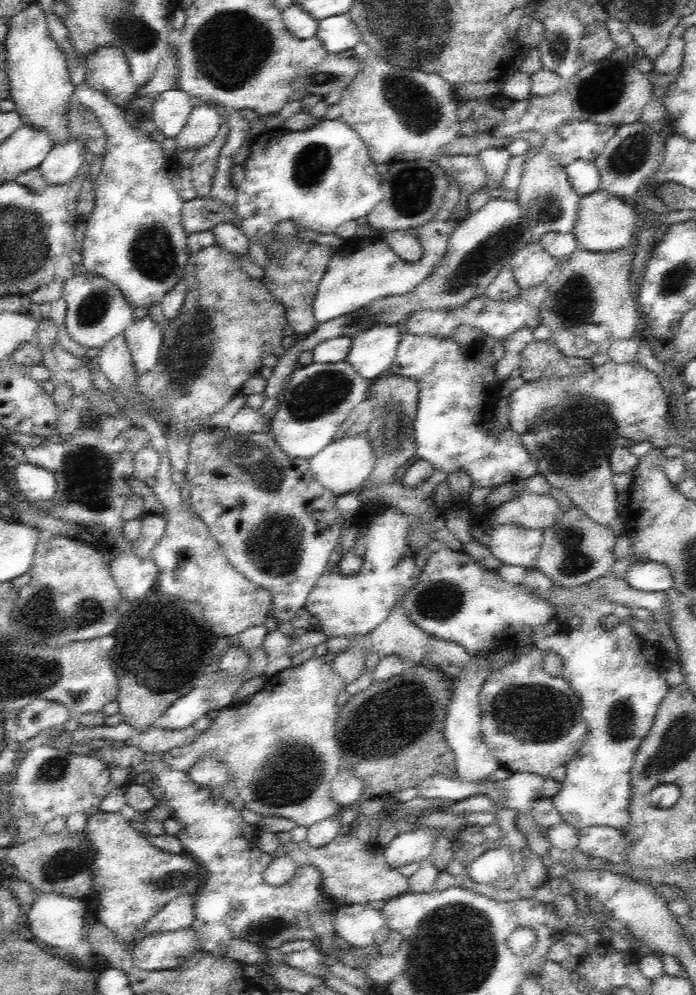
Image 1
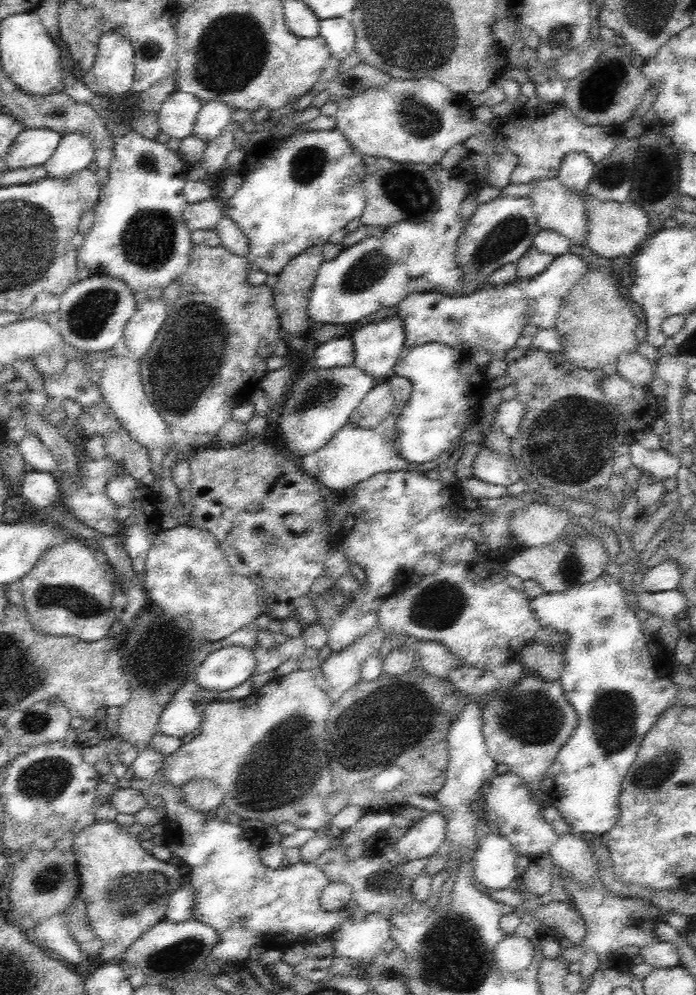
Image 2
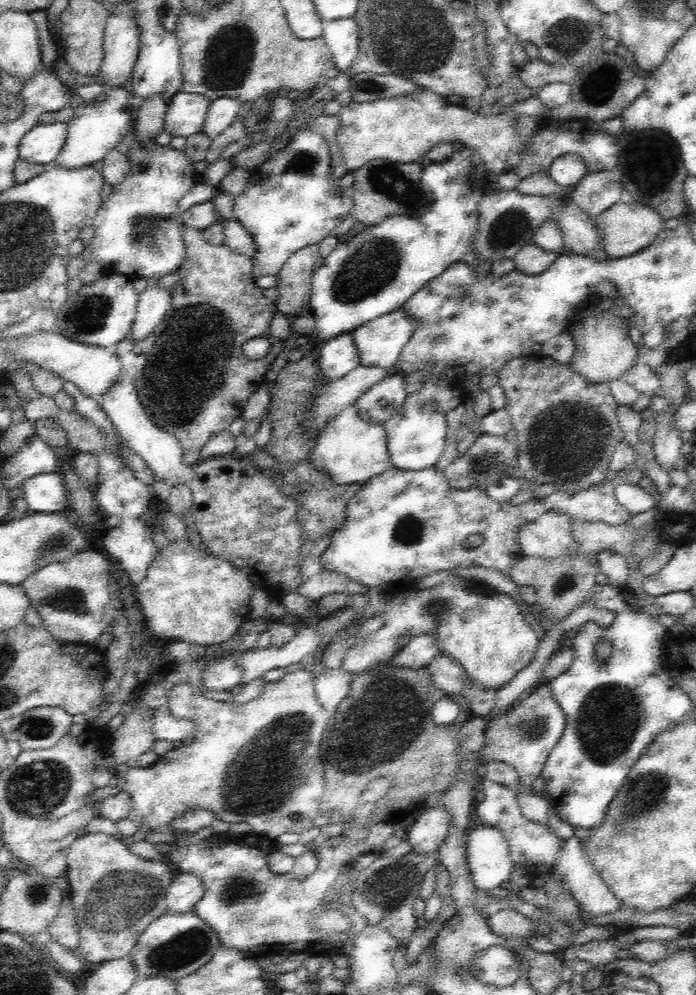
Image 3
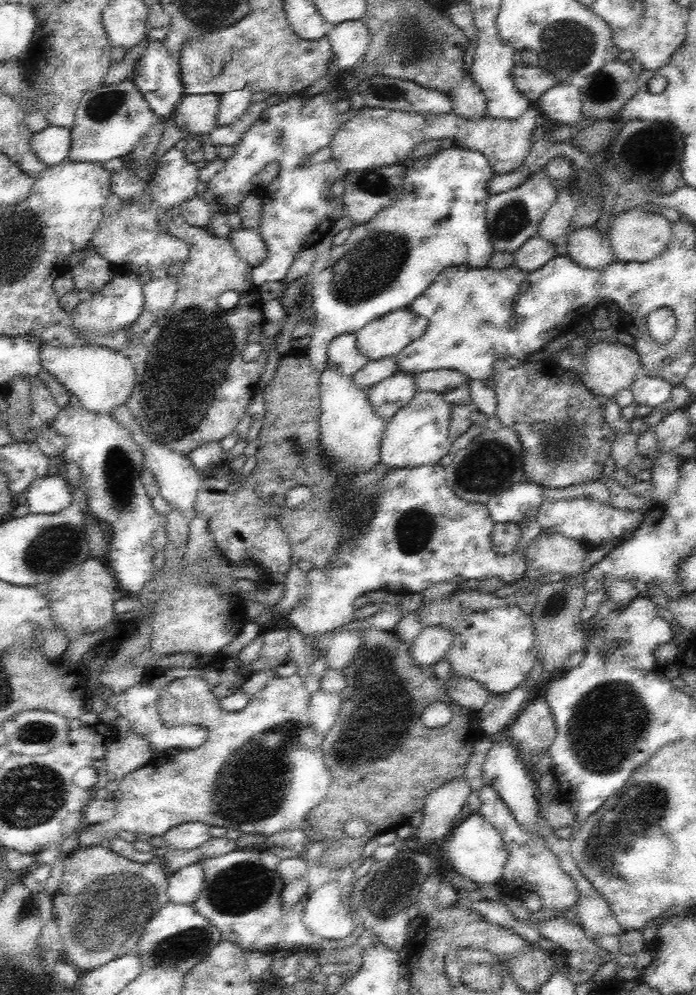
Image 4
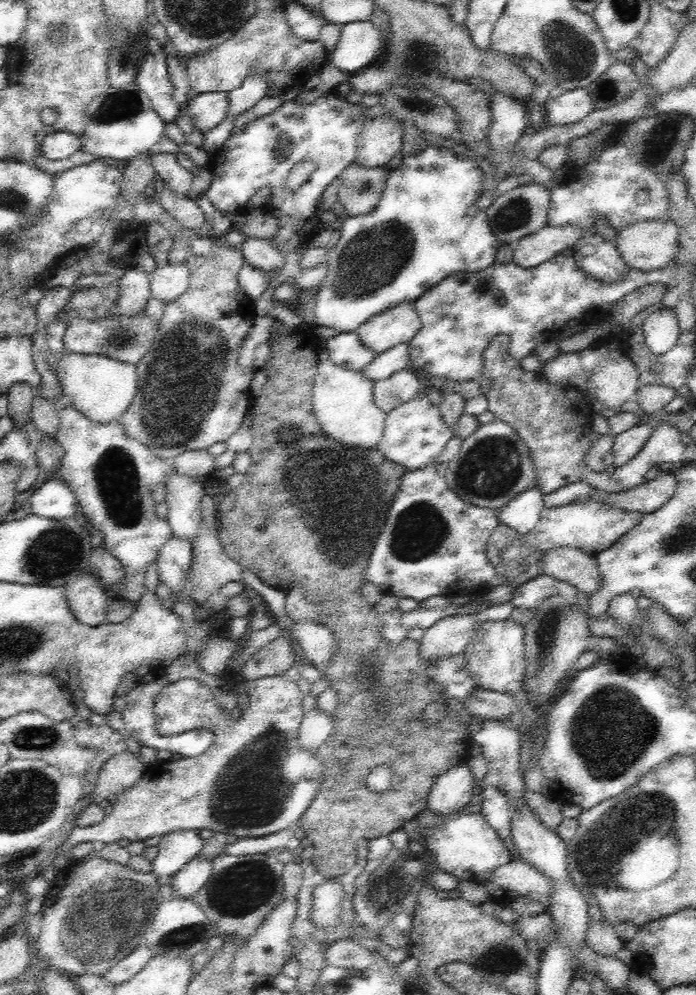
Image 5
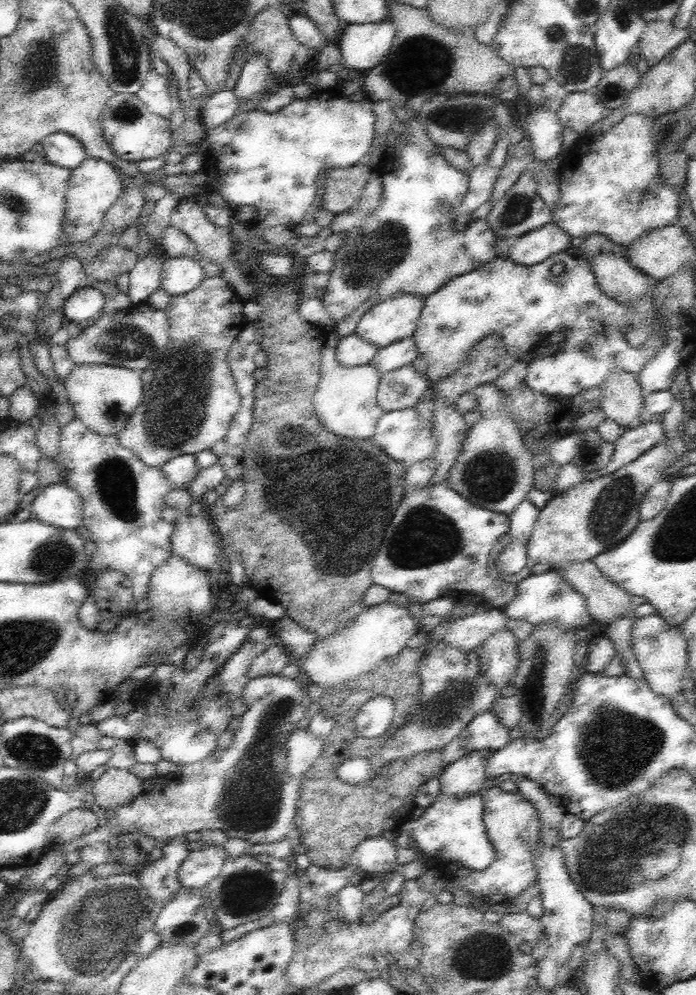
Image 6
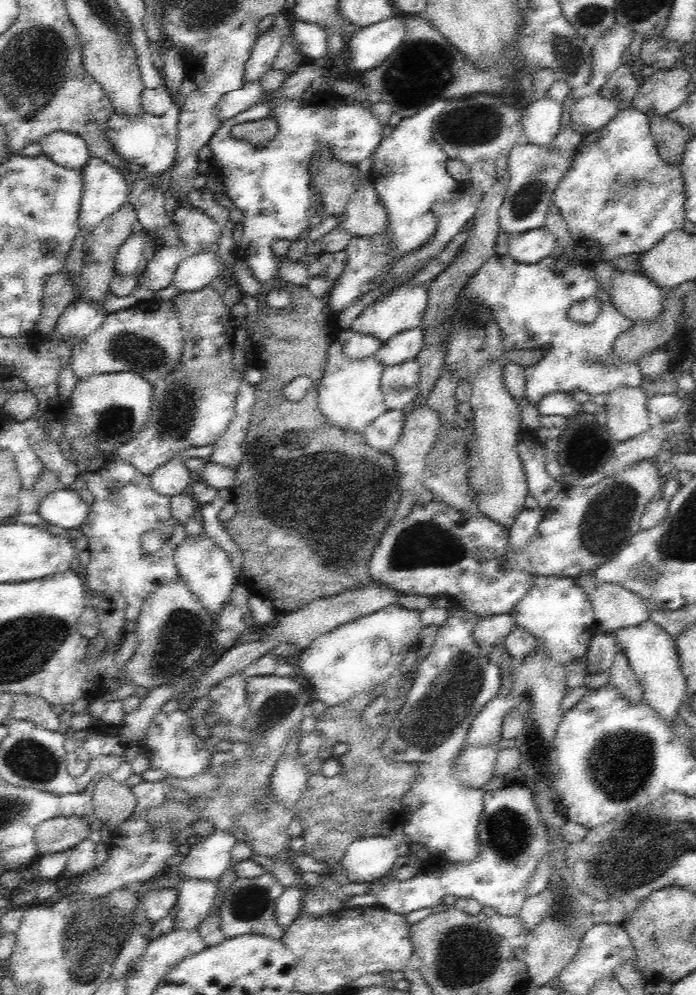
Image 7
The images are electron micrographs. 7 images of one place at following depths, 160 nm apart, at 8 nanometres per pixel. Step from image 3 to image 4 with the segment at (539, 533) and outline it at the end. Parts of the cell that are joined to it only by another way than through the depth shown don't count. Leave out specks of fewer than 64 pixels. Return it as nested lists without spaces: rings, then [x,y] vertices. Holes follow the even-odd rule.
[[[541,532],[526,552],[526,572],[523,579],[536,580],[550,572],[581,578],[586,554],[588,548],[573,538],[563,536],[559,532]]]

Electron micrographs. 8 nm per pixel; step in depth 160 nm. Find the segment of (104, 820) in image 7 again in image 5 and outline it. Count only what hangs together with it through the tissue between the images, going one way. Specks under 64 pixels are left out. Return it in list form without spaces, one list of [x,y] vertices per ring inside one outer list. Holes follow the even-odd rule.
[[[126,749],[114,754],[102,765],[92,797],[107,799],[110,794],[122,793],[142,778],[146,767],[146,762],[138,760],[134,753]]]

